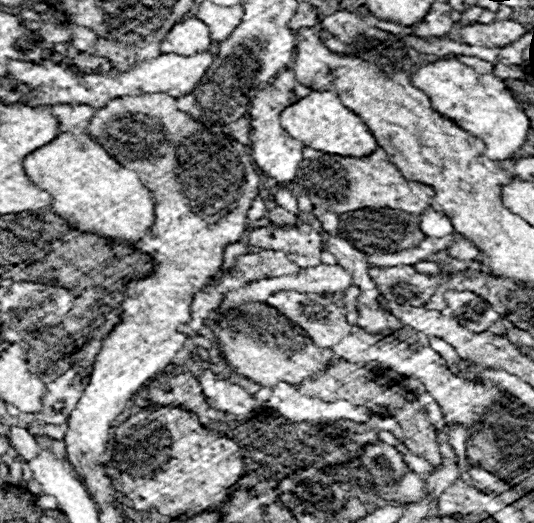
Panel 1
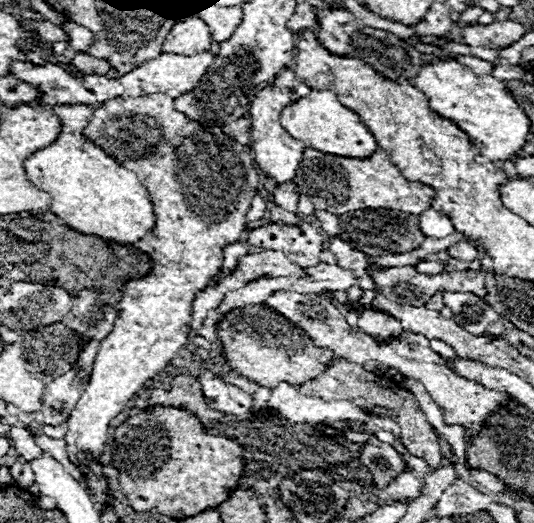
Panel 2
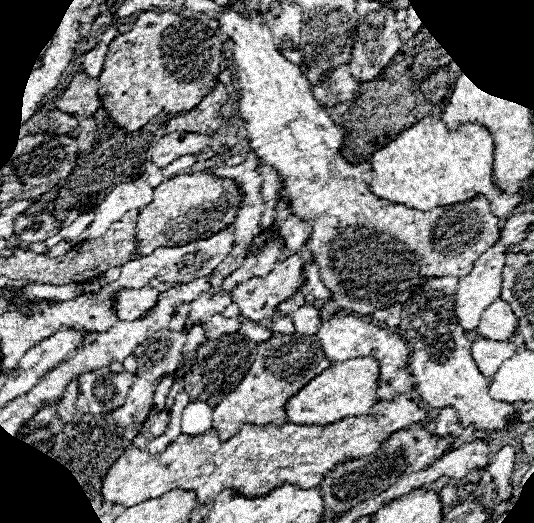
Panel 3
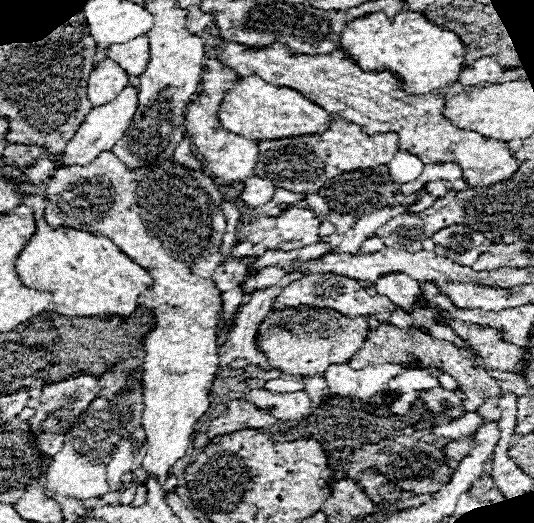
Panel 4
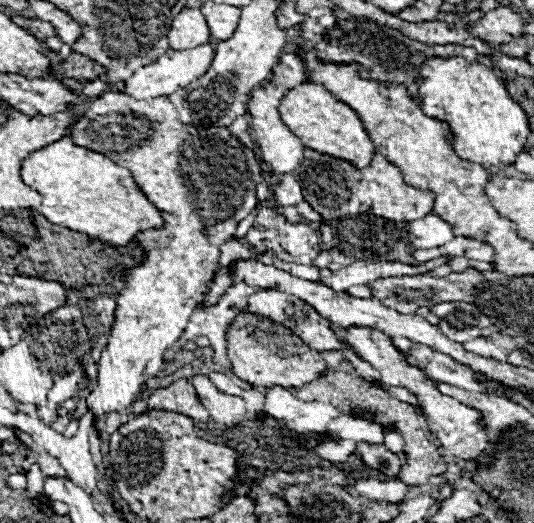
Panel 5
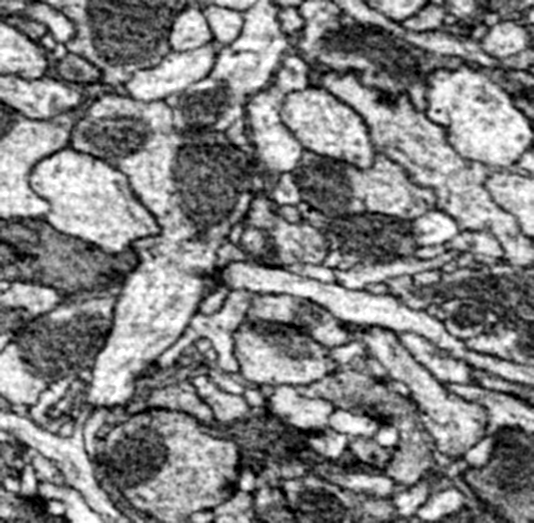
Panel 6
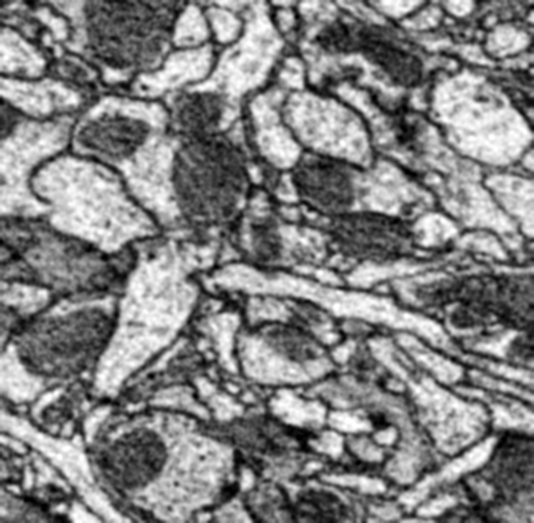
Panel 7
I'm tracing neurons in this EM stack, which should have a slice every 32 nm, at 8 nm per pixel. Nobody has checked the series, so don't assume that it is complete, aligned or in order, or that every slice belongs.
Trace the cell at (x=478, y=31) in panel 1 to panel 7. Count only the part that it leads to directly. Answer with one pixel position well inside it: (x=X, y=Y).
(x=505, y=40)

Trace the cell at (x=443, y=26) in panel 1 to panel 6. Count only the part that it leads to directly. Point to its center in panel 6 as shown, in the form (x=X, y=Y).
(x=431, y=18)

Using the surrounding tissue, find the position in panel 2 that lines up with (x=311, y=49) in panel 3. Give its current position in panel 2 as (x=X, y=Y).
(x=71, y=356)

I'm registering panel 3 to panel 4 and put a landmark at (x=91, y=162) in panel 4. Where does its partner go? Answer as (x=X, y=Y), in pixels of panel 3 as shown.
(x=472, y=259)

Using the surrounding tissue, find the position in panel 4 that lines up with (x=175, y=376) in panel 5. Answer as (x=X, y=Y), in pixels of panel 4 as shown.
(x=224, y=403)

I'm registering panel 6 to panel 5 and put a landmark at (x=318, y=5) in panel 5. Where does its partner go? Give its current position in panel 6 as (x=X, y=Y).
(x=324, y=9)

